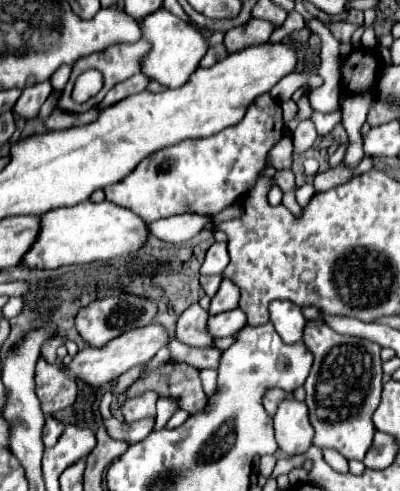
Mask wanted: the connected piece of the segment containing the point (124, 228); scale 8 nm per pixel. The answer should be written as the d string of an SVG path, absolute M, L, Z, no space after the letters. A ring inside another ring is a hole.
M83 201L73 207L59 207L41 215L41 233L35 247L23 257L31 269L57 269L61 265L85 265L93 261L107 261L119 255L131 255L143 247L149 237L147 223L125 207L101 201Z

